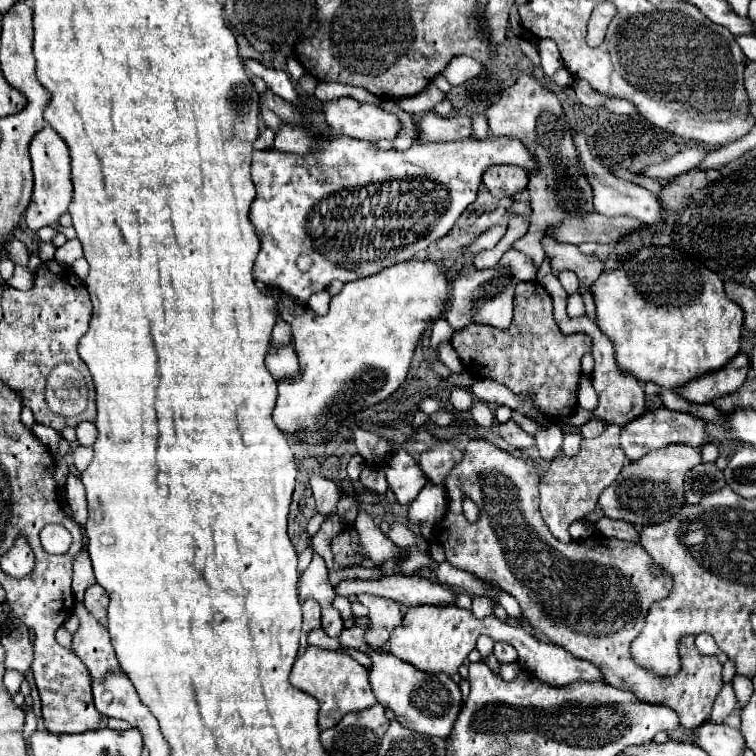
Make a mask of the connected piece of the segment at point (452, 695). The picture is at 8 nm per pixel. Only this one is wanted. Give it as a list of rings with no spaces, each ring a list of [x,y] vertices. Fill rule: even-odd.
[[[365,625],[345,629],[339,635],[339,643],[343,651],[355,649],[371,659],[371,667],[369,667],[371,689],[377,701],[389,707],[395,713],[395,719],[403,727],[433,737],[447,737],[451,733],[451,725],[457,719],[455,711],[461,709],[461,691],[459,685],[447,673],[421,673],[419,669],[413,669],[413,665],[401,661],[391,653],[369,649],[369,645],[365,645]]]

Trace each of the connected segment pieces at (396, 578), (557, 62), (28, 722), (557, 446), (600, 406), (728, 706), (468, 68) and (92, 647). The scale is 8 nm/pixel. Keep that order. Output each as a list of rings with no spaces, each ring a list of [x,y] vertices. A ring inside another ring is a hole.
[[[391,575],[391,577],[381,577],[377,581],[361,581],[361,579],[351,579],[351,581],[341,581],[335,587],[337,595],[343,597],[357,597],[361,593],[377,595],[377,597],[387,597],[405,605],[451,605],[455,601],[455,591],[439,585],[435,581],[423,579],[423,577],[405,577],[405,575]]]
[[[545,39],[545,41],[539,41],[539,55],[541,55],[541,67],[545,71],[545,75],[551,75],[551,73],[557,73],[559,67],[563,67],[563,61],[561,61],[561,55],[559,55],[559,49],[553,41]]]
[[[27,696],[25,698],[25,703],[27,704],[28,709],[25,712],[23,736],[27,743],[27,741],[29,741],[29,735],[31,735],[31,733],[33,733],[33,731],[35,731],[37,729],[37,718],[36,718],[33,708],[32,708],[32,698],[30,696]]]
[[[547,425],[545,429],[541,429],[535,437],[539,453],[545,461],[553,461],[563,445],[563,431],[559,425]]]
[[[547,259],[543,261],[543,265],[541,265],[539,273],[537,273],[537,281],[539,281],[539,283],[549,291],[549,295],[553,297],[553,305],[555,305],[553,315],[555,315],[555,321],[557,321],[557,325],[561,327],[561,331],[563,331],[563,329],[565,329],[565,333],[583,331],[583,333],[587,333],[587,335],[591,337],[591,341],[593,341],[593,359],[595,359],[595,367],[593,367],[593,373],[591,373],[591,381],[593,381],[593,387],[595,387],[595,391],[597,391],[597,395],[599,395],[599,403],[597,403],[597,407],[595,407],[593,411],[577,409],[575,415],[563,419],[563,421],[581,427],[581,425],[583,425],[585,421],[589,421],[589,419],[601,419],[601,421],[605,421],[607,425],[613,425],[613,423],[615,423],[615,425],[619,425],[619,427],[625,427],[625,425],[631,423],[633,419],[641,417],[643,411],[645,411],[645,395],[643,395],[641,383],[639,383],[635,377],[625,377],[625,375],[619,371],[619,367],[617,367],[617,363],[615,363],[613,345],[611,345],[609,339],[599,331],[599,327],[595,325],[595,321],[587,319],[587,317],[579,317],[579,319],[569,319],[569,317],[567,317],[565,301],[567,301],[569,295],[567,295],[565,289],[561,287],[559,279],[557,279],[555,275],[551,275],[551,269],[549,269]]]
[[[731,683],[723,685],[723,689],[719,691],[719,695],[717,695],[715,703],[713,703],[713,709],[709,713],[709,721],[721,725],[725,721],[725,717],[735,711],[735,707],[737,707],[737,699],[735,699]]]
[[[461,55],[461,57],[455,57],[455,59],[445,67],[443,75],[445,75],[445,79],[455,87],[455,85],[461,85],[461,83],[477,77],[481,71],[483,71],[483,65],[481,65],[479,61]]]
[[[77,603],[75,615],[71,615],[63,625],[68,632],[75,633],[73,653],[87,665],[93,681],[103,681],[107,673],[121,671],[107,629],[101,627],[97,619],[87,613],[83,603]]]

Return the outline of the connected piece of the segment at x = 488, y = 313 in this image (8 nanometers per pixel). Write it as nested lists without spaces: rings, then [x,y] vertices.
[[[509,249],[501,261],[487,271],[475,271],[471,265],[465,267],[461,271],[461,275],[453,281],[453,289],[451,289],[451,307],[445,313],[445,319],[449,321],[449,325],[459,331],[463,327],[467,327],[469,323],[477,321],[477,323],[485,323],[485,325],[493,325],[497,329],[507,329],[513,317],[513,293],[515,293],[515,285],[521,281],[533,281],[535,279],[535,267],[533,261],[517,251],[517,249]]]

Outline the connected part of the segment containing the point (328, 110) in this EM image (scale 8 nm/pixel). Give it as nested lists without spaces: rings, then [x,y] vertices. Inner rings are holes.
[[[341,97],[337,101],[325,103],[323,113],[333,131],[355,139],[393,141],[401,129],[399,117],[395,113],[385,111],[379,105],[359,103],[351,97]]]

